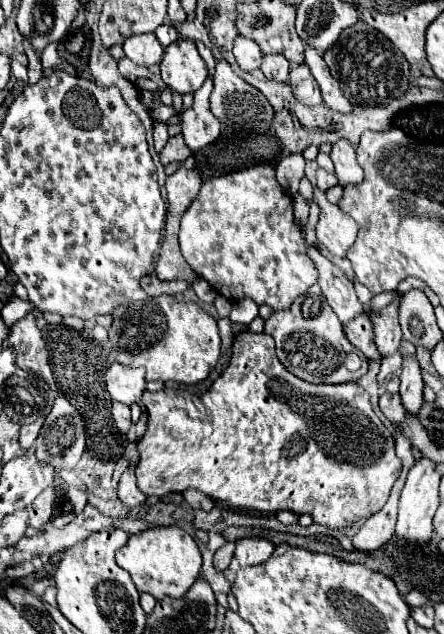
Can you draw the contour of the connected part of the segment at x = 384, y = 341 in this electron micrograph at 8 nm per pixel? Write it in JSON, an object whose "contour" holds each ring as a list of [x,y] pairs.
{"contour":[[[396,293],[394,301],[380,311],[370,313],[370,323],[376,335],[376,345],[382,355],[392,355],[400,349],[402,341],[402,331],[398,323],[398,301],[402,299],[402,293]]]}

